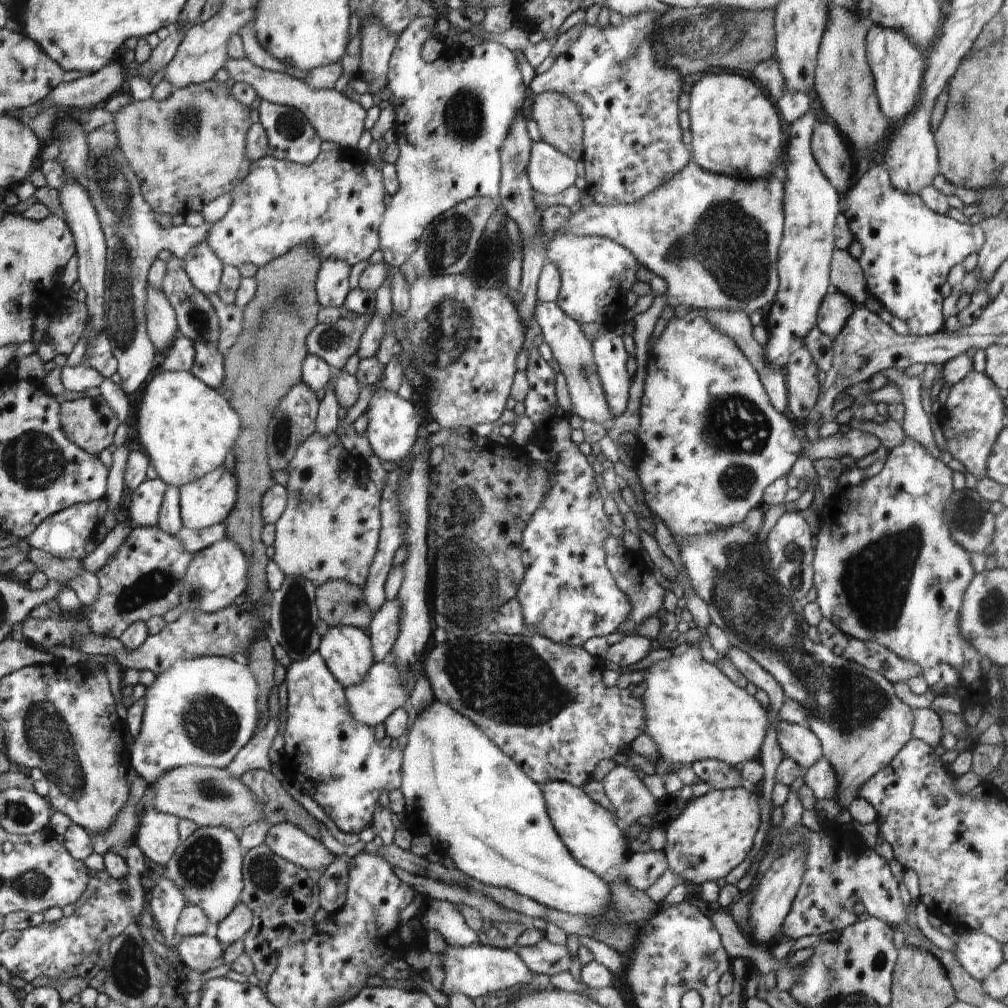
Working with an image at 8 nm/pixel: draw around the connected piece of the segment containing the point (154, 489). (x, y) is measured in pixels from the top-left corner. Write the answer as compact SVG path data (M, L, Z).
M162 478L144 480L132 493L132 503L128 506L130 522L134 527L158 526L159 510L164 500L168 484Z

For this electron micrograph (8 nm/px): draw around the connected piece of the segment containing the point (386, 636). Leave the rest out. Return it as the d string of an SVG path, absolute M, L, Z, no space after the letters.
M400 598L386 600L370 622L370 635L373 638L373 648L377 662L381 662L391 652L398 632L400 632L400 616L402 616L402 604Z

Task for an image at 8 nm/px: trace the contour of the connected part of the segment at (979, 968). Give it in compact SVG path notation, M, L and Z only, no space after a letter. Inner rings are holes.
M971 931L954 936L954 956L975 980L982 981L1004 962L1002 944L992 936Z

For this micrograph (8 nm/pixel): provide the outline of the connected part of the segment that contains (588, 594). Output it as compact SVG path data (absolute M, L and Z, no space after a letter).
M552 418L554 422L550 422L548 426L550 429L541 436L544 444L549 450L556 454L556 470L550 475L550 486L548 486L548 492L542 500L542 504L538 506L538 509L532 516L530 520L526 522L526 528L522 535L522 551L523 551L523 561L525 562L526 574L525 580L522 581L521 588L517 594L517 600L522 604L522 611L525 612L526 626L529 627L527 633L531 635L542 636L545 638L552 639L553 642L557 644L570 644L570 646L583 647L586 641L593 637L608 636L617 631L618 626L621 626L630 618L630 610L632 610L632 604L628 596L620 590L620 586L616 584L614 576L610 573L606 565L606 552L605 552L605 541L609 536L608 526L610 526L611 521L609 516L604 514L605 510L602 510L602 498L600 498L600 492L598 492L598 486L596 486L596 476L594 476L594 470L590 468L586 456L580 450L578 446L570 440L570 424L566 418Z

